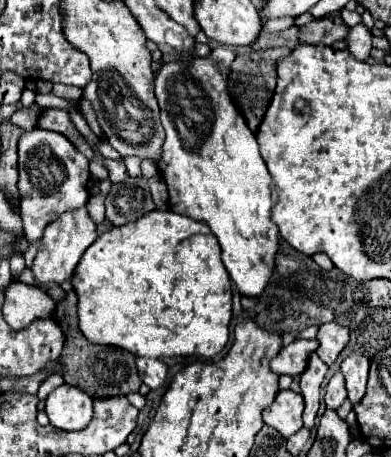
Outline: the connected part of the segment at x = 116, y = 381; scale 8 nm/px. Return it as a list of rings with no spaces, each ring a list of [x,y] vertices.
[[[73,290],[67,292],[63,304],[55,308],[55,322],[63,328],[67,342],[59,360],[65,362],[65,382],[85,390],[91,398],[109,398],[109,396],[125,396],[129,392],[137,392],[141,386],[141,378],[135,368],[135,354],[117,348],[117,346],[99,346],[89,342],[79,330],[77,320],[77,294]]]

